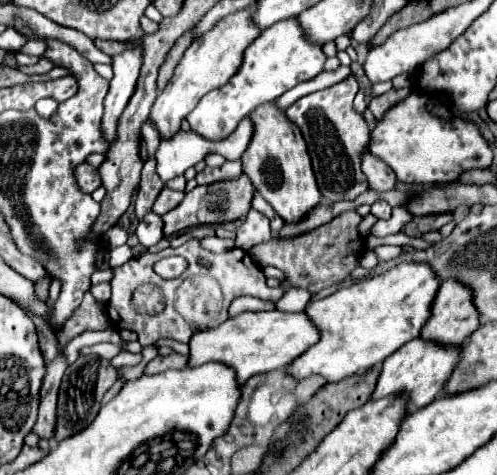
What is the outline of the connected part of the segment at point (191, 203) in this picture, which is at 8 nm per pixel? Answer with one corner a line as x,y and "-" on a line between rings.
242,172
238,180
222,180
220,184
208,184
208,186
196,186
194,190
186,192
186,198
168,214
162,216
164,220
164,236
170,238
182,230
188,230
192,226
202,226
202,224
226,224
226,222
236,222
250,212
250,204
254,198
254,184
250,184
250,178

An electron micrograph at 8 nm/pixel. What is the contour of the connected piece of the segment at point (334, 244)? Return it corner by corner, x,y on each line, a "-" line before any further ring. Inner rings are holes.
356,210
342,212
330,224
308,234
290,240
274,240
274,266
284,272
288,284
306,288
310,294
318,294
322,288
342,282
360,264
360,258
366,252
364,236
358,232
360,220
362,216

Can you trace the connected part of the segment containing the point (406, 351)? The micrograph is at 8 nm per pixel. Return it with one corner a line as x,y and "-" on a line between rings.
422,338
410,340
408,344
398,348
398,352
390,354
384,360
376,390
370,400
380,400
390,394
404,394
406,404
408,404
408,412
414,412
414,410
428,406
442,390
442,384
450,378
450,372
456,364
456,358
458,358
458,350
460,350
460,346
442,348
442,346
438,346
434,342
426,342

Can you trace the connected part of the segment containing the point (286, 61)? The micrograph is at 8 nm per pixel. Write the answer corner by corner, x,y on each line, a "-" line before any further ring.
296,18
276,22
244,50
244,62
232,80
218,90
208,92
186,120
200,136
206,136
208,140
222,140
222,136
230,136
240,120
254,112
260,104
272,102
296,84
318,76
324,70
324,60
326,56
322,48
304,38

